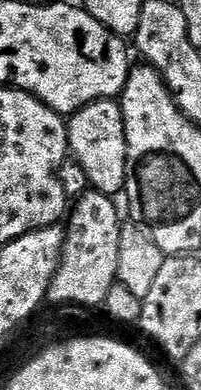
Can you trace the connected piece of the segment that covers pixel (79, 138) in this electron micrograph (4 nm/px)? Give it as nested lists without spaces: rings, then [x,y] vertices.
[[[103,98],[83,106],[67,119],[68,148],[71,157],[76,158],[84,178],[91,189],[99,194],[116,196],[123,191],[126,180],[126,124],[122,120],[119,101]]]

